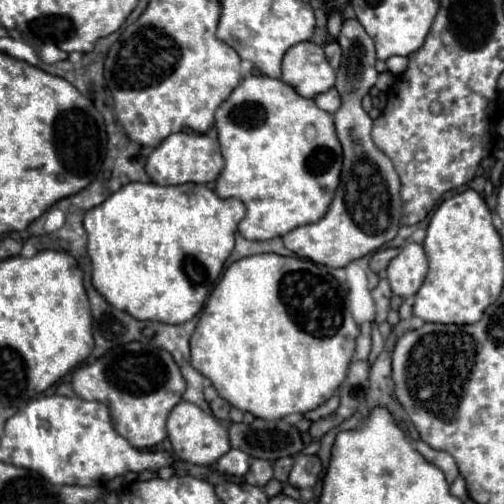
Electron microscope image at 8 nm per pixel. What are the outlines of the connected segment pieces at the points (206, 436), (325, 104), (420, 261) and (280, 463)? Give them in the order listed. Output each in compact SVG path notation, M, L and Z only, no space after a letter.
M181 400L171 410L171 414L167 418L167 436L169 436L169 442L173 446L173 452L181 460L191 462L191 464L209 466L209 464L217 462L227 450L231 450L227 428L221 426L221 422L215 416L205 414L199 406L191 404L191 402L185 402L185 400Z
M331 88L331 90L323 92L323 94L317 94L313 100L315 100L315 104L317 104L321 110L331 112L331 114L341 106L341 102L339 102L339 92L337 92L335 88Z
M407 242L401 252L391 260L385 274L391 282L393 294L401 298L413 296L427 274L427 256L423 246L417 242Z
M279 458L279 460L275 462L275 466L273 466L275 478L285 484L285 482L287 482L287 476L289 476L289 472L291 472L291 466L293 466L293 458Z

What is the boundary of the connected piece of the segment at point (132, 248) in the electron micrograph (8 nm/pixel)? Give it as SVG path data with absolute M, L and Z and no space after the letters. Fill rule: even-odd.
M129 182L103 204L85 212L87 254L95 262L93 286L111 306L129 312L137 320L183 324L199 314L205 298L219 282L225 260L235 246L237 224L243 216L243 202L237 198L223 200L203 184L159 186L153 182Z

